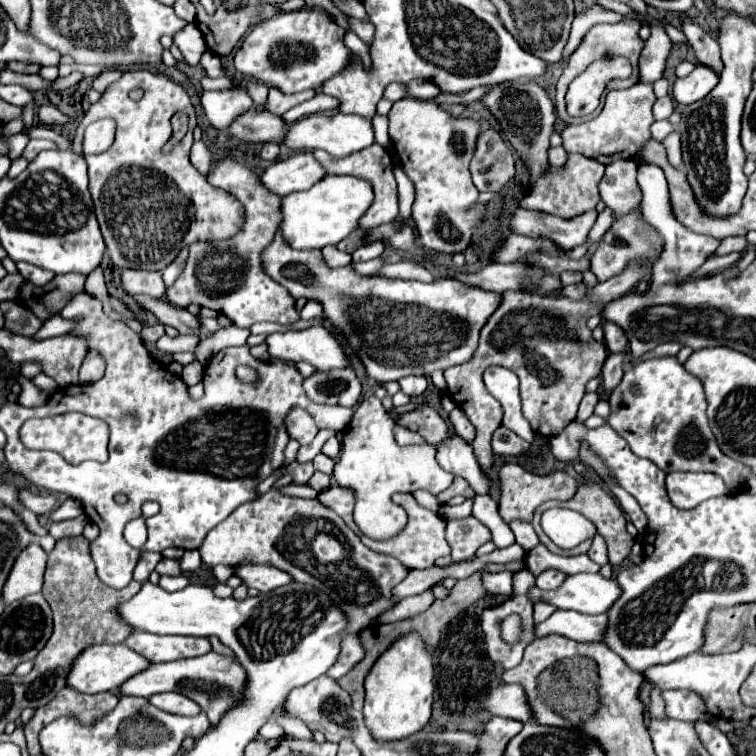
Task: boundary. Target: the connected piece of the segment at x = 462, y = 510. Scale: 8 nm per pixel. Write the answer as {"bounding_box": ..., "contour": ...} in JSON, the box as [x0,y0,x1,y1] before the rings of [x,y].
{"bounding_box":[440,499,472,519],"contour":[[[466,499],[462,505],[456,505],[456,507],[448,507],[448,505],[440,507],[440,515],[446,519],[462,519],[462,517],[468,517],[470,513],[472,513],[472,499]]]}

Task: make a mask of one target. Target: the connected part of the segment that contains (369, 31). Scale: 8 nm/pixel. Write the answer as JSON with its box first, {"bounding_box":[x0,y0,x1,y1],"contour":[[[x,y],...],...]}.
{"bounding_box":[348,17,375,49],"contour":[[[351,17],[348,22],[350,23],[351,31],[356,33],[370,49],[375,32],[374,25],[372,23],[364,23],[354,17]]]}

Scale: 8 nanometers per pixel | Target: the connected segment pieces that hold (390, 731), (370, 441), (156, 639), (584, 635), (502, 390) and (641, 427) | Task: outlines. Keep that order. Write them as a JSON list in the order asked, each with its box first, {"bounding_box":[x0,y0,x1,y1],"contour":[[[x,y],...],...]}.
[{"bounding_box":[364,633,434,741],"contour":[[[418,633],[402,635],[388,653],[382,653],[366,675],[366,703],[364,721],[376,741],[398,741],[410,737],[430,721],[434,695],[434,663],[426,653],[424,641]]]},{"bounding_box":[334,397,454,540],"contour":[[[378,397],[364,399],[350,425],[346,427],[342,439],[342,453],[336,459],[334,477],[338,485],[356,491],[354,521],[361,532],[375,540],[388,540],[404,529],[408,523],[406,511],[392,503],[394,493],[410,493],[416,489],[426,489],[430,493],[440,493],[448,489],[454,475],[444,471],[436,461],[436,447],[430,443],[400,447],[394,439],[394,421],[382,407]]]},{"bounding_box":[126,633,212,663],"contour":[[[132,633],[126,645],[154,663],[176,661],[184,657],[198,657],[212,651],[210,639],[206,637],[180,637],[180,635],[154,635],[154,633]]]},{"bounding_box":[536,609,608,643],"contour":[[[558,609],[552,617],[536,625],[536,635],[550,633],[564,635],[578,643],[604,643],[604,629],[608,627],[608,615],[584,615]]]},{"bounding_box":[484,367,536,443],"contour":[[[488,367],[484,371],[486,389],[502,403],[504,421],[502,425],[520,435],[524,441],[534,443],[536,433],[532,431],[530,423],[524,419],[520,411],[520,395],[518,395],[518,377],[510,369],[504,367]]]},{"bounding_box":[608,357,750,493],"contour":[[[652,357],[652,361],[640,361],[640,365],[626,369],[608,401],[612,405],[608,425],[628,441],[634,455],[656,461],[664,471],[716,473],[730,485],[732,493],[744,489],[750,469],[718,449],[706,419],[708,401],[702,381],[688,373],[676,357]]]}]

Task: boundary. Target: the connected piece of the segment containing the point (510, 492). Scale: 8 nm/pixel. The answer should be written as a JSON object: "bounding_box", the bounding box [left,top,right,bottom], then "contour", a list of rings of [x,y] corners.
{"bounding_box":[500,463,578,523],"contour":[[[508,463],[500,469],[500,517],[510,523],[514,519],[522,519],[522,521],[532,521],[532,513],[534,509],[550,499],[558,499],[558,501],[568,501],[574,497],[578,489],[578,483],[572,475],[568,475],[566,471],[554,471],[550,475],[536,475],[526,471],[524,467],[516,465],[516,463]]]}

